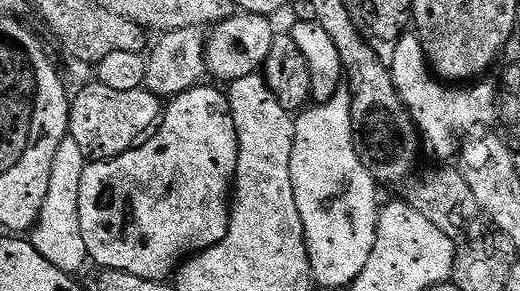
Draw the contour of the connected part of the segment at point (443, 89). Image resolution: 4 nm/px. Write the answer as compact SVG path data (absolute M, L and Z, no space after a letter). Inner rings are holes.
M406 34L397 39L397 43L392 45L393 61L388 61L387 67L390 75L393 76L393 85L399 94L399 98L405 103L405 111L409 114L409 119L413 121L413 127L419 137L420 143L433 156L438 156L438 161L445 162L448 158L456 157L457 149L466 134L480 129L489 119L494 119L495 109L498 107L498 89L485 82L473 82L468 86L450 86L434 76L425 58L425 51L421 49L419 38L415 34Z

